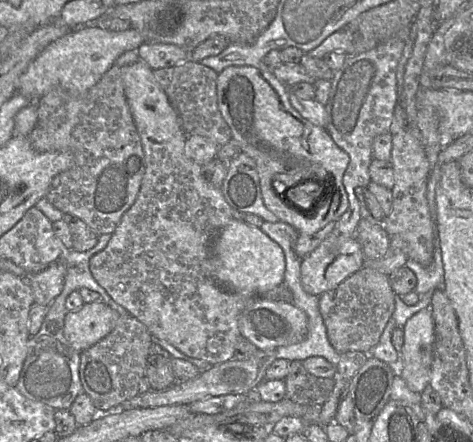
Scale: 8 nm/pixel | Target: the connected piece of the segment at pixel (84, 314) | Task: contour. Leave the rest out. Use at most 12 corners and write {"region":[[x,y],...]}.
{"region":[[102,301],[68,312],[64,336],[83,352],[106,337],[120,314]]}

